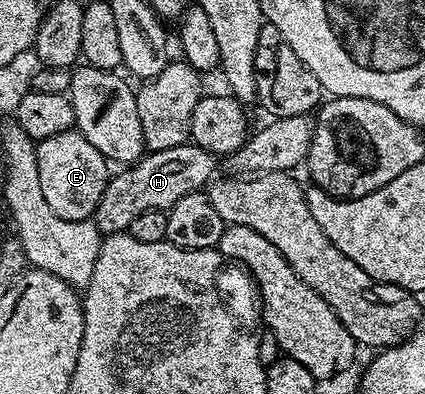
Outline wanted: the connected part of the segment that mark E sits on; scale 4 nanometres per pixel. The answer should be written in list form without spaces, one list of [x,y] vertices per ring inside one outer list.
[[[77,132],[51,135],[36,142],[39,187],[43,187],[43,199],[47,199],[47,207],[51,207],[59,219],[88,221],[94,216],[105,185],[111,178],[111,170],[105,156],[87,143],[85,133]]]

